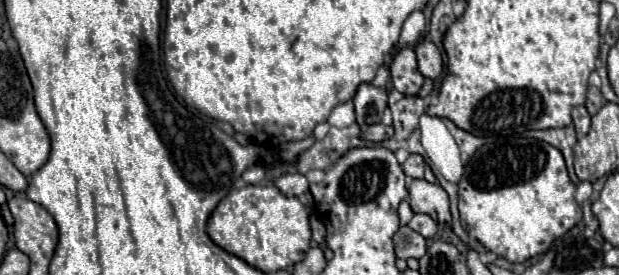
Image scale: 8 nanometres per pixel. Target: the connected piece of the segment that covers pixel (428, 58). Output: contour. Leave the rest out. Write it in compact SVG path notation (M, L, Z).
M423 40L415 46L417 52L417 60L419 60L419 72L425 78L437 78L443 72L443 58L441 52L437 50L437 46L431 40Z

